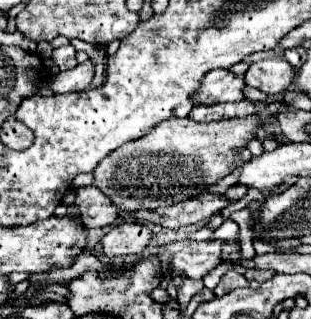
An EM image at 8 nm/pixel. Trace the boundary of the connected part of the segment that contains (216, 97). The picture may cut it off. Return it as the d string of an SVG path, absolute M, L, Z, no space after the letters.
M213 69L207 73L199 85L199 93L191 97L195 105L215 105L227 101L241 101L243 97L243 77L235 77L227 69Z

